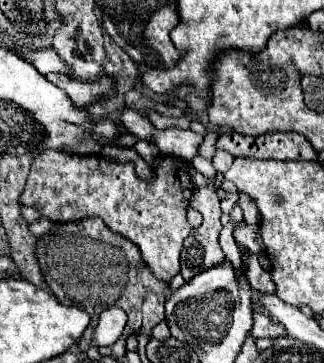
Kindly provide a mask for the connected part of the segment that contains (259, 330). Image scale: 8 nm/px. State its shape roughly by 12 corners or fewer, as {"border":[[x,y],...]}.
{"border":[[261,310],[253,312],[255,338],[285,336],[281,324],[275,324]]}

